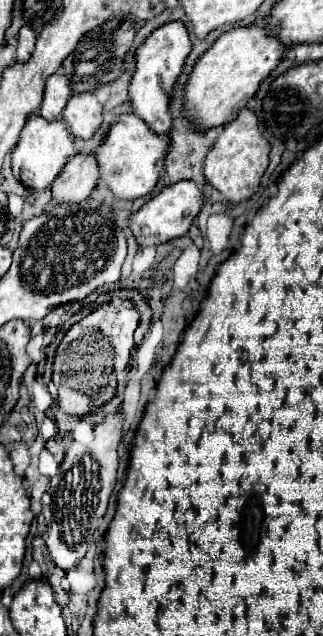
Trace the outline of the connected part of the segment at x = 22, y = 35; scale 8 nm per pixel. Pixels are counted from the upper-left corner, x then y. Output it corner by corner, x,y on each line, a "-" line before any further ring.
22,27
22,31
16,37
18,41
18,51
16,51
16,61
28,61
32,51
34,51
34,43
36,43
36,35
30,27

